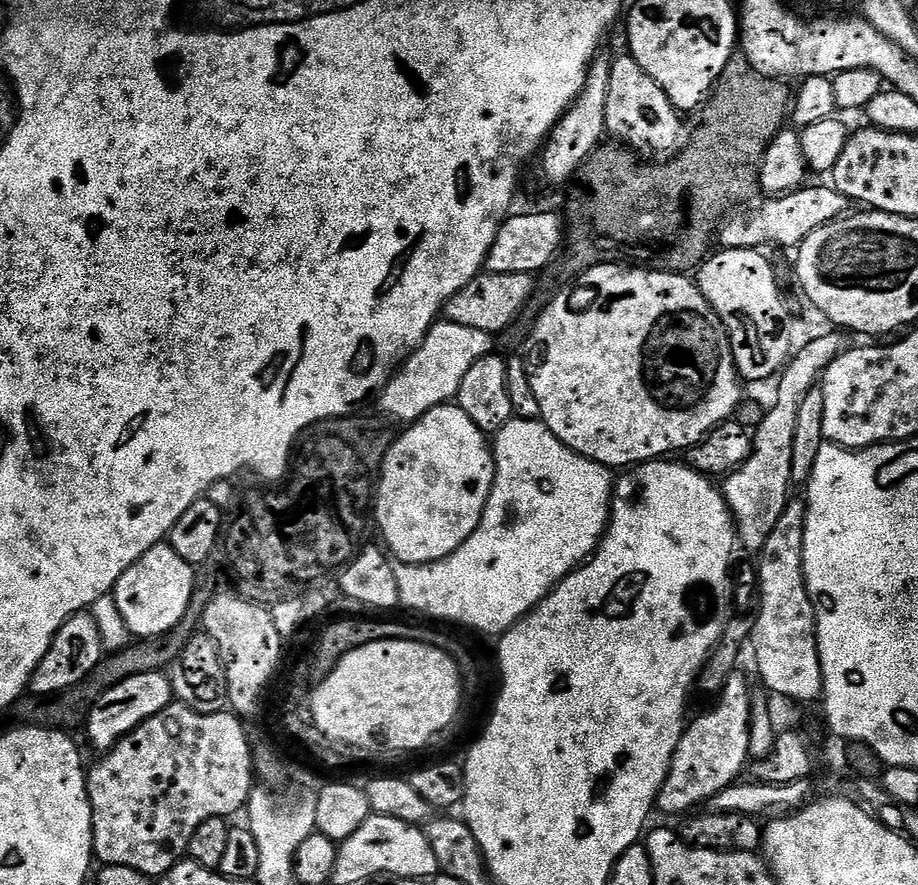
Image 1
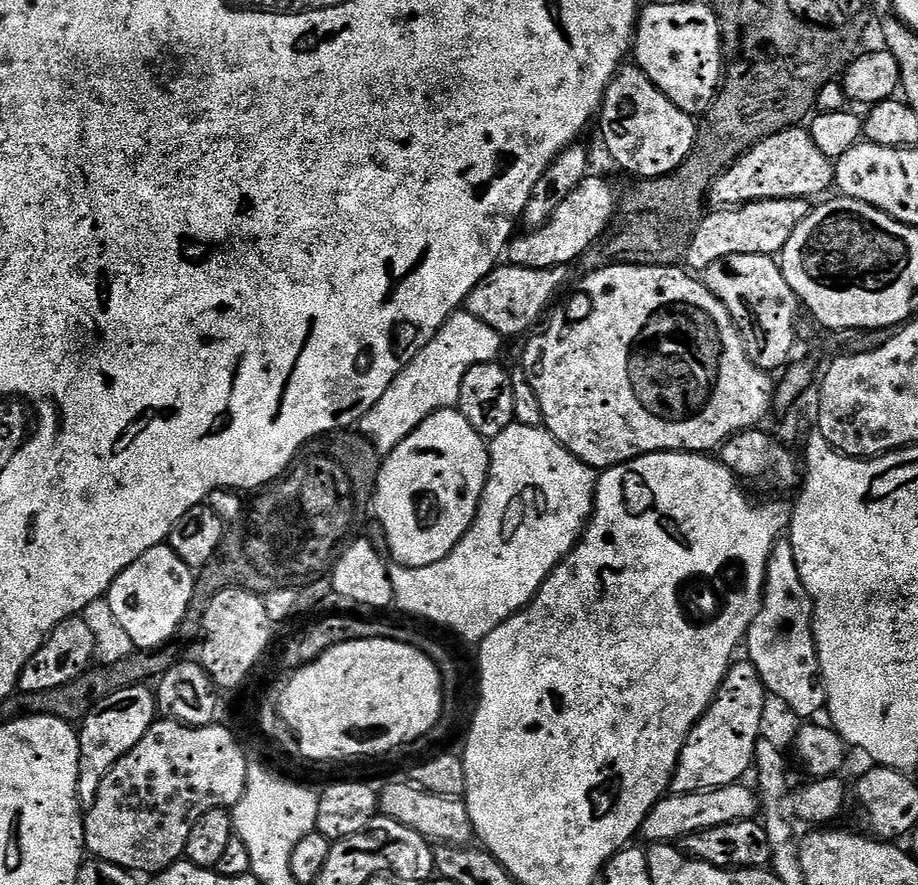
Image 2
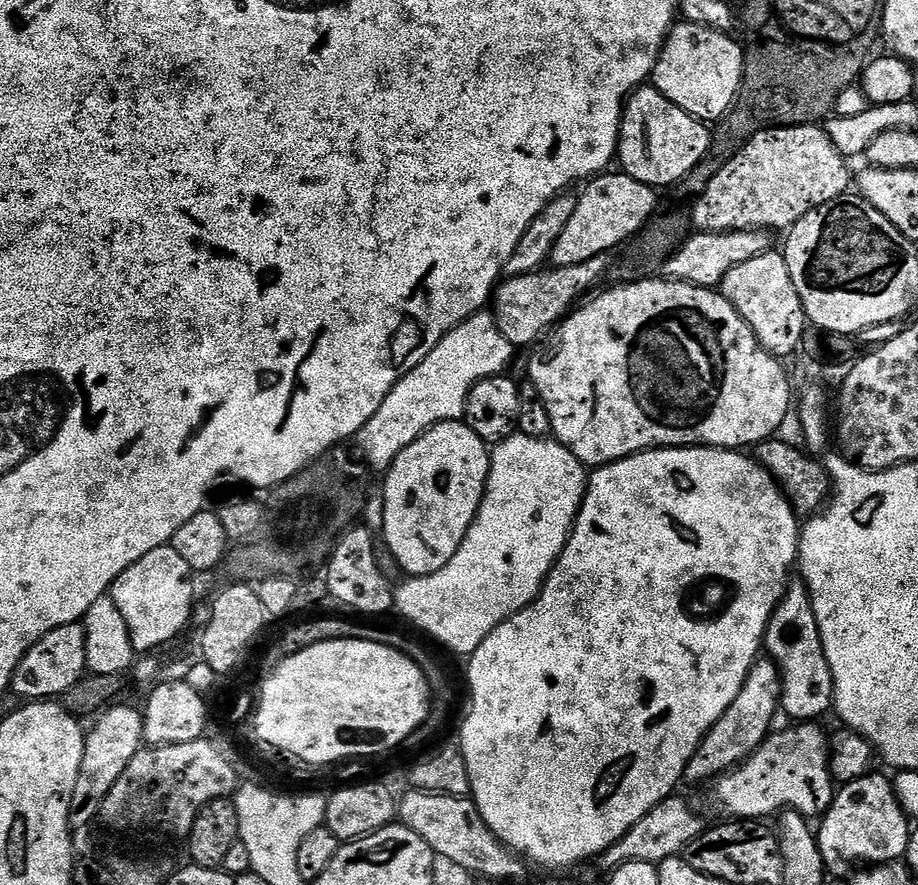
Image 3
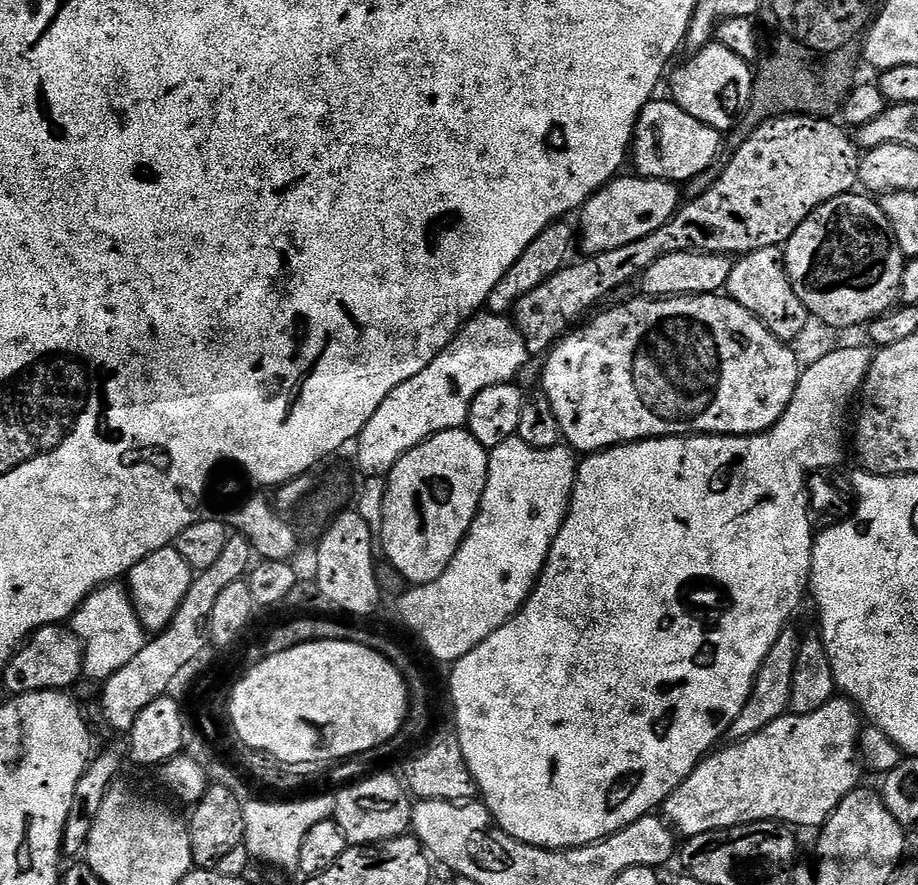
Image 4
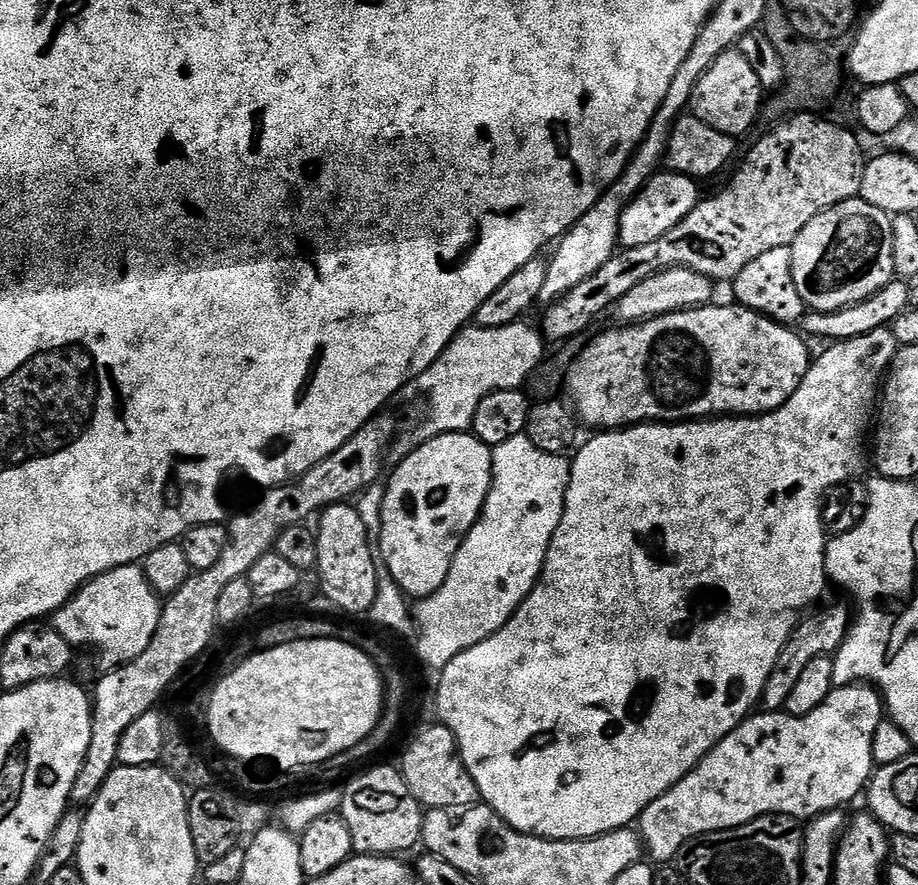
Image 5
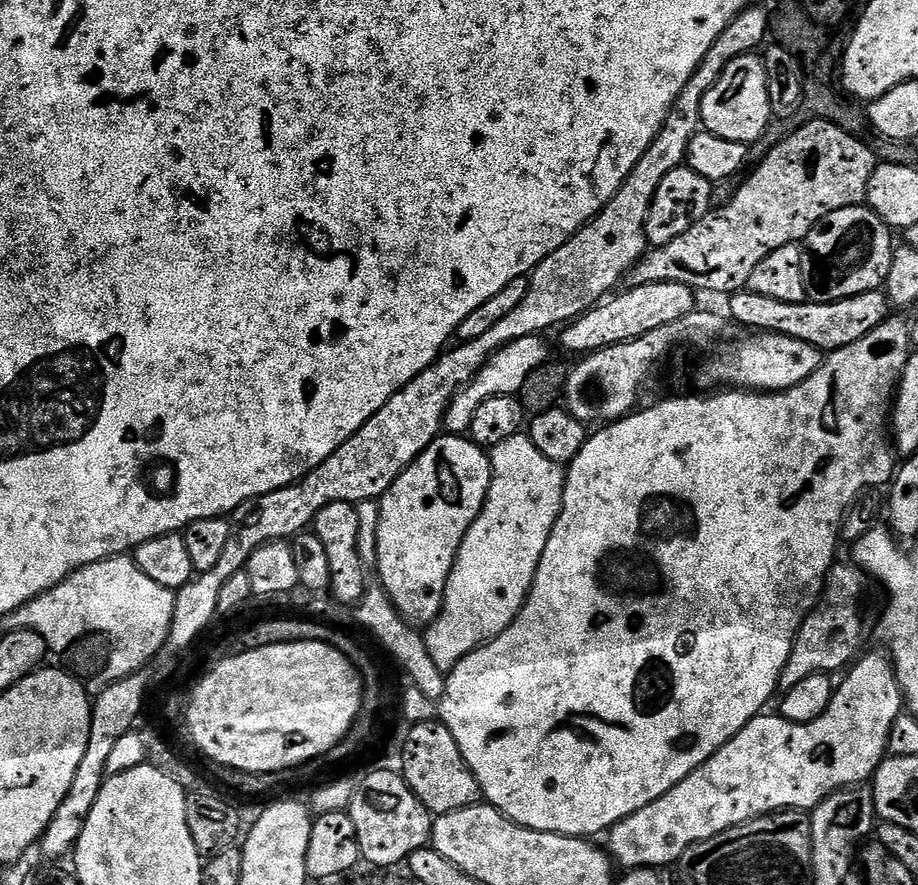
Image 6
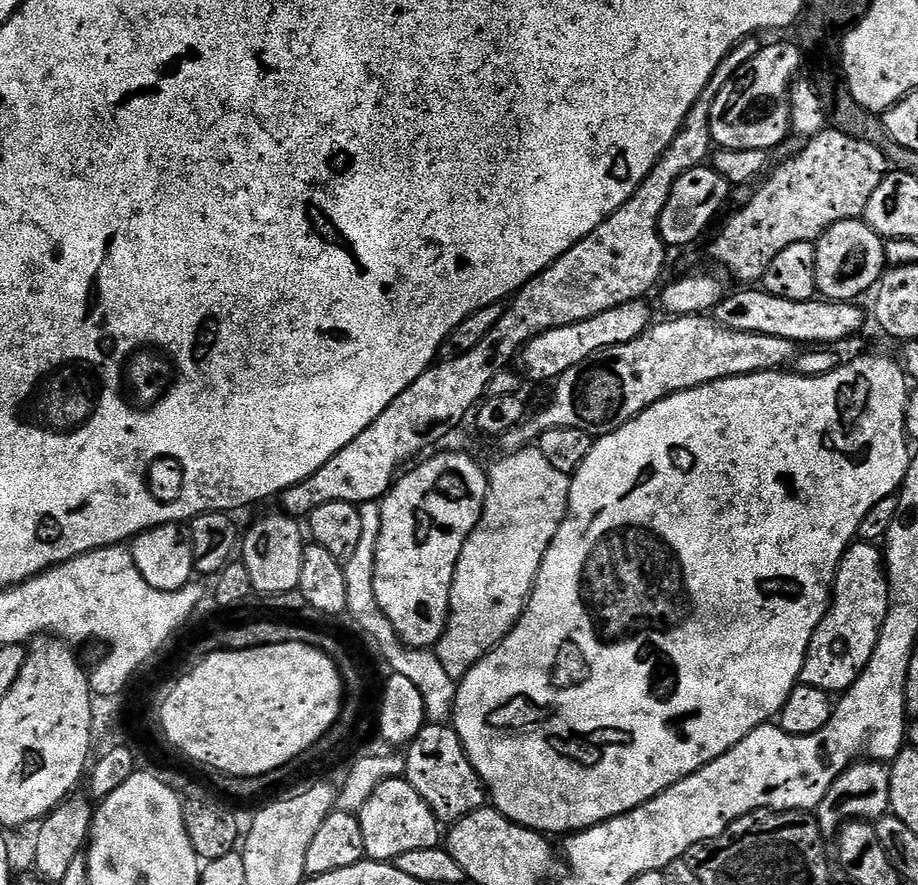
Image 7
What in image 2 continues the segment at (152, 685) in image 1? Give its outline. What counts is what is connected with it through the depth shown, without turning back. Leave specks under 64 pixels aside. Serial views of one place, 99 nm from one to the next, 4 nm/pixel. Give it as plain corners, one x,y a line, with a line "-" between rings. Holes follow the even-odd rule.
139,684
118,690
118,694
110,694
101,704
97,704
92,712
79,725
80,761
78,762
78,802
81,809
94,806
98,798
98,790
102,790
102,778
110,774
110,770
138,742
142,742
142,734
150,730
150,726
158,718
158,701
151,687

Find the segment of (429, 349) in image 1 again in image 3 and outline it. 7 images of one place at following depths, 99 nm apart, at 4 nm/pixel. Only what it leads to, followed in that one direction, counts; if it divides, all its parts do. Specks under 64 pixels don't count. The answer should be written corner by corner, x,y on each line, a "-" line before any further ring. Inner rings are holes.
481,310
466,318
454,330
450,330
414,366
405,372
395,386
386,394
382,406
374,410
374,418
362,426
354,437
354,444
360,447
363,463
373,473
387,473
392,463
406,446
410,446
422,433
435,424
464,419
464,407
470,390
480,380
501,375
512,360
514,345
498,330
491,311

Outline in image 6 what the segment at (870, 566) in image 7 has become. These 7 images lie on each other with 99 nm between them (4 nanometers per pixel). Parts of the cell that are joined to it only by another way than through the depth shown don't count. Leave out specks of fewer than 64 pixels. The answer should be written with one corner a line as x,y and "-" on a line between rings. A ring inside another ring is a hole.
837,562
832,565
828,577
824,579
824,591
820,603
812,609
802,622
802,626
794,638
790,658
780,675
779,687
781,689
787,690
798,686
798,682
802,682
811,676
843,673
861,655
862,647
860,648
860,643
864,640
864,612
860,607
863,606
864,595
868,592
868,580
870,581
869,573
865,572
855,562
849,562
849,564

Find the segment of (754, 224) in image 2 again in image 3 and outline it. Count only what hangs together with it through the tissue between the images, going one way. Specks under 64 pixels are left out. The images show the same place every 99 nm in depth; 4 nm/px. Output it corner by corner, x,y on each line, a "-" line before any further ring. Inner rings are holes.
767,231
750,232
701,232
689,235
676,253
664,263
663,275
670,280
684,280
699,288
715,289
726,278
734,266
750,262
750,258
761,256
773,247

